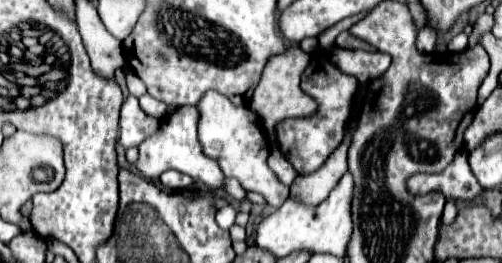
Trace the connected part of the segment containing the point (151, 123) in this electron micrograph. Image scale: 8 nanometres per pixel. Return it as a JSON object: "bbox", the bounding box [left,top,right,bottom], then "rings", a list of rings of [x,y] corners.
{"bbox":[120,95,160,147],"rings":[[[134,95],[124,99],[124,105],[120,109],[120,143],[124,147],[138,147],[146,137],[154,135],[158,131],[160,119],[148,117]]]}

